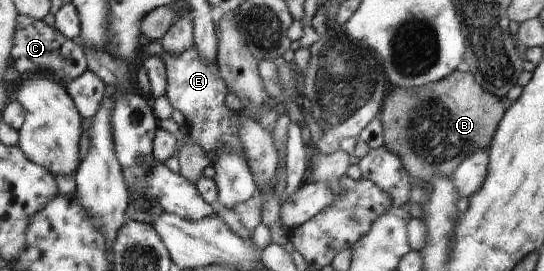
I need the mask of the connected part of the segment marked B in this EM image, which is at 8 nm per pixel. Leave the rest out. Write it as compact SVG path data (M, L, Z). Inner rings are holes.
M461 69L427 86L395 88L382 104L378 117L383 123L383 145L401 159L412 177L426 183L436 176L450 177L464 159L475 151L488 150L494 141L495 131L505 114L504 107L494 94L490 95L480 83L474 83L474 76Z

